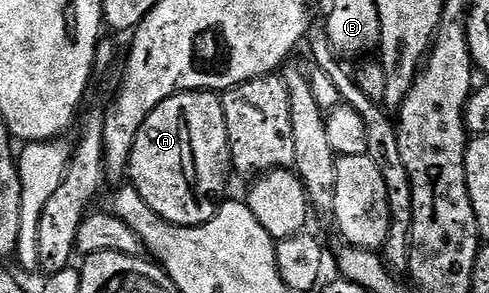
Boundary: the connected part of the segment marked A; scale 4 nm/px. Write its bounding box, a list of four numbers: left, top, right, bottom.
[127,91,231,225]

